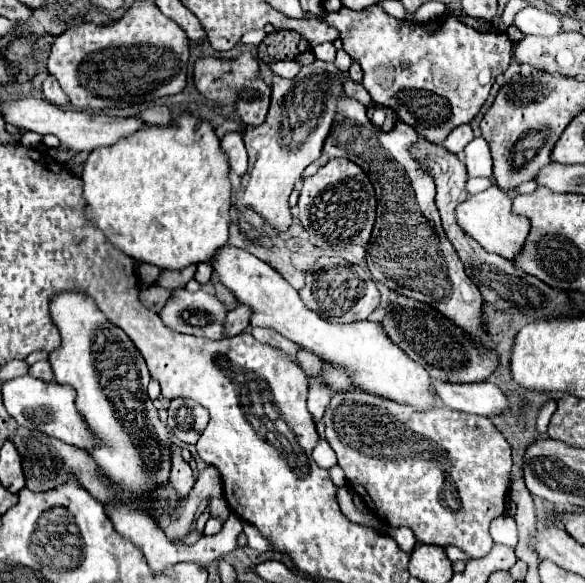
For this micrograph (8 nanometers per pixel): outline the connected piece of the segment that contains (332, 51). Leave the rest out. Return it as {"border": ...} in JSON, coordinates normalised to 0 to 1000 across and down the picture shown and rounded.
{"border":[[[568,74],[540,77],[533,87],[537,87],[540,101],[550,101],[550,105],[571,105],[574,101],[574,81]]]}

